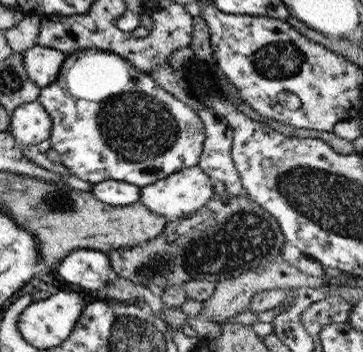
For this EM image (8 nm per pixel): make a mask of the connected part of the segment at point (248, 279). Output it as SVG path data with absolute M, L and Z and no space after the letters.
M277 258L265 267L250 270L239 275L239 277L216 283L214 293L202 303L202 313L209 321L222 321L227 317L235 317L239 313L244 313L253 296L259 292L273 288L283 288L290 291L293 288L317 287L318 285L320 285L319 279L303 274L297 267L283 262L281 258Z

